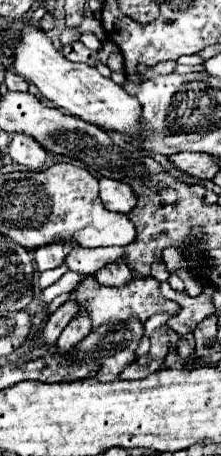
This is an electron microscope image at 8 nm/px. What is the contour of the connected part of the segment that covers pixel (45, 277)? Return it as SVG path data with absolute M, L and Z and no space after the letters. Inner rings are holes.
M62 264L62 266L58 266L58 268L54 268L54 270L48 270L48 272L42 272L40 274L40 288L48 288L48 286L52 286L60 276L64 276L68 272L68 268L66 268L66 264Z

